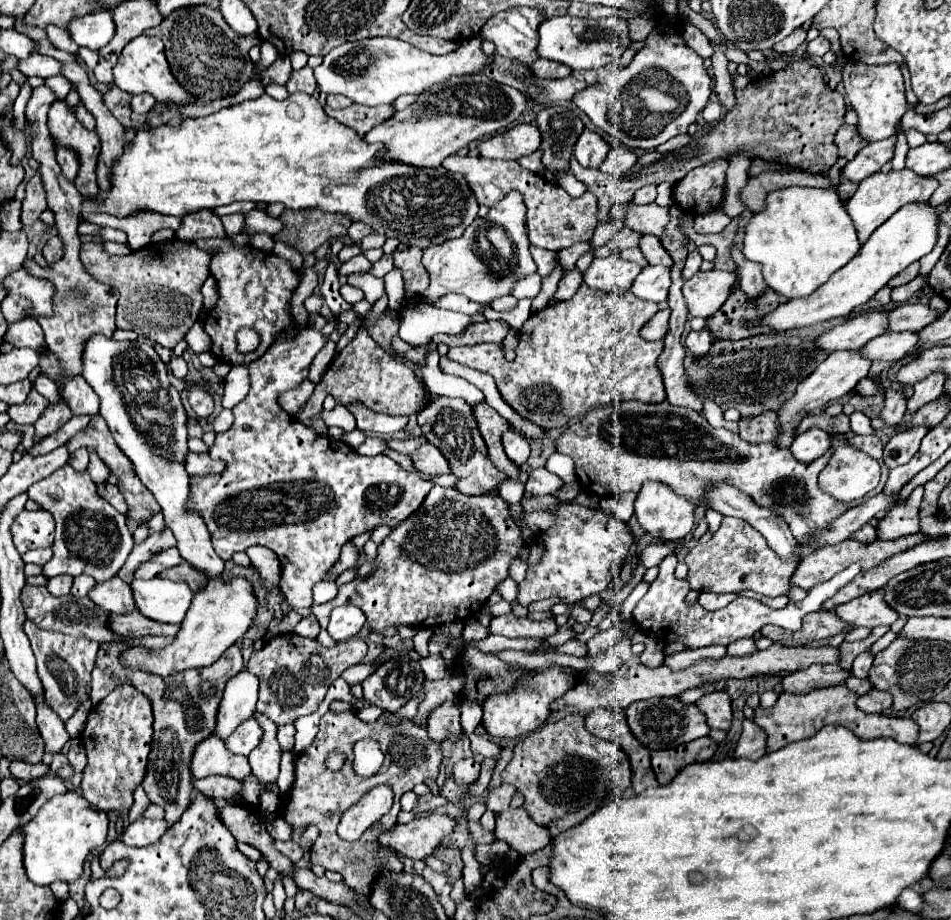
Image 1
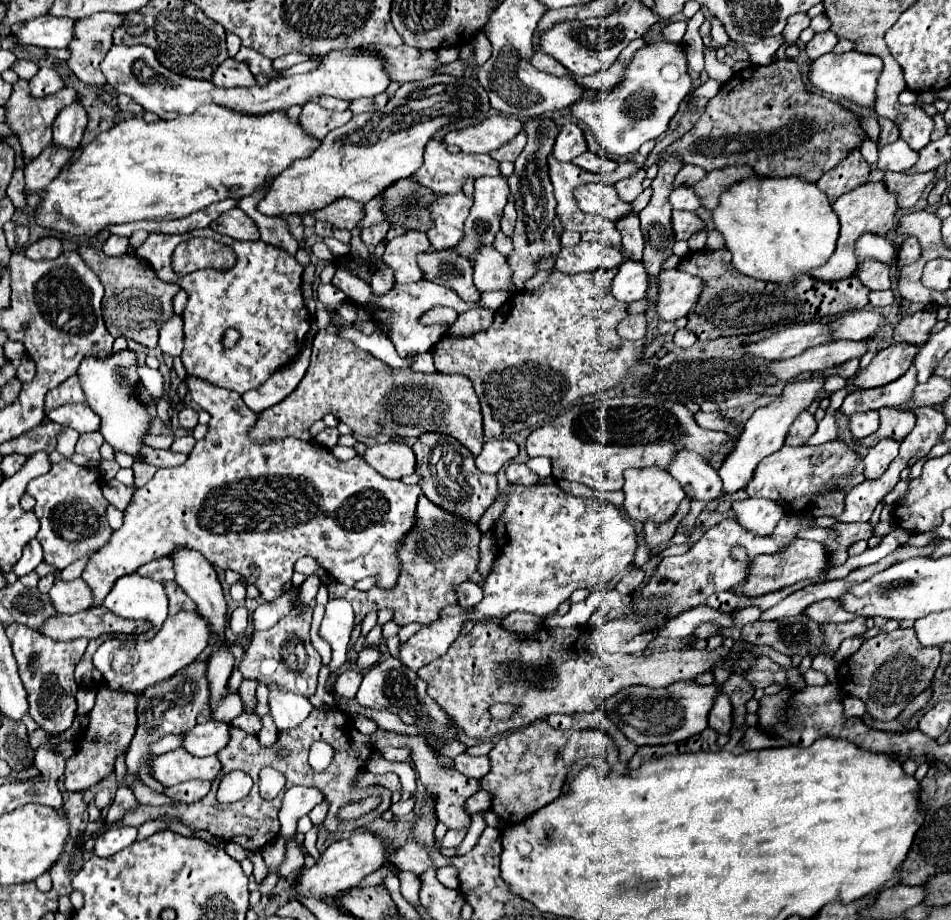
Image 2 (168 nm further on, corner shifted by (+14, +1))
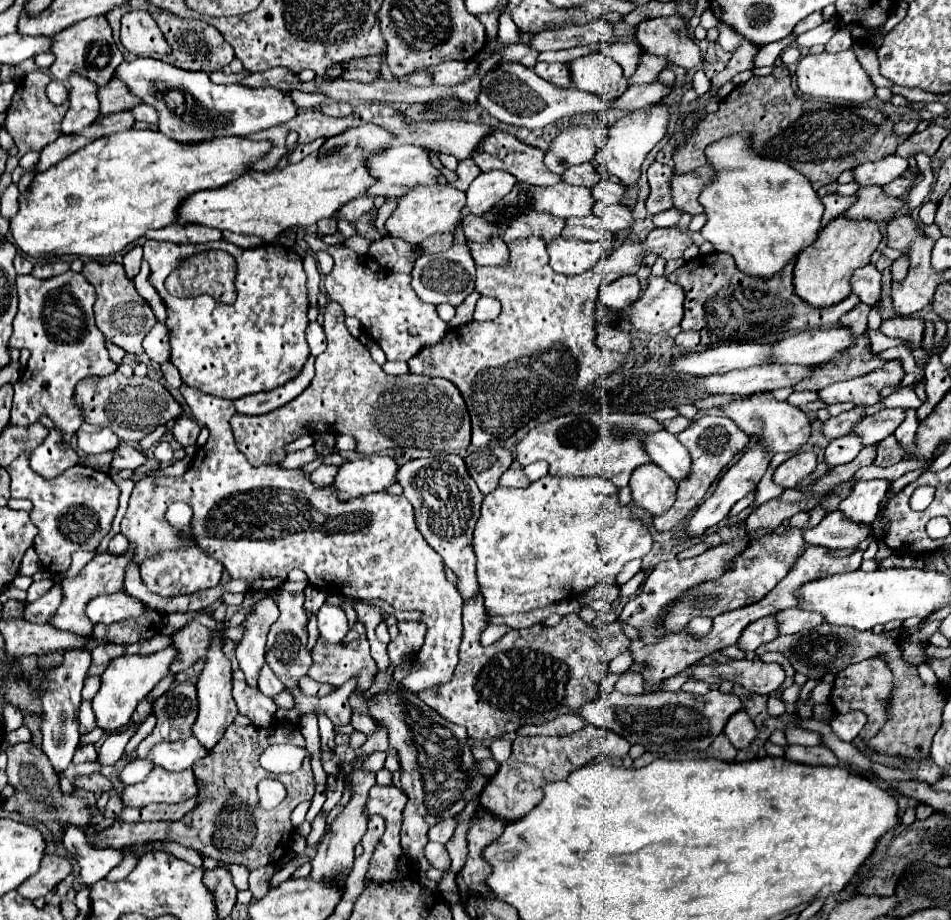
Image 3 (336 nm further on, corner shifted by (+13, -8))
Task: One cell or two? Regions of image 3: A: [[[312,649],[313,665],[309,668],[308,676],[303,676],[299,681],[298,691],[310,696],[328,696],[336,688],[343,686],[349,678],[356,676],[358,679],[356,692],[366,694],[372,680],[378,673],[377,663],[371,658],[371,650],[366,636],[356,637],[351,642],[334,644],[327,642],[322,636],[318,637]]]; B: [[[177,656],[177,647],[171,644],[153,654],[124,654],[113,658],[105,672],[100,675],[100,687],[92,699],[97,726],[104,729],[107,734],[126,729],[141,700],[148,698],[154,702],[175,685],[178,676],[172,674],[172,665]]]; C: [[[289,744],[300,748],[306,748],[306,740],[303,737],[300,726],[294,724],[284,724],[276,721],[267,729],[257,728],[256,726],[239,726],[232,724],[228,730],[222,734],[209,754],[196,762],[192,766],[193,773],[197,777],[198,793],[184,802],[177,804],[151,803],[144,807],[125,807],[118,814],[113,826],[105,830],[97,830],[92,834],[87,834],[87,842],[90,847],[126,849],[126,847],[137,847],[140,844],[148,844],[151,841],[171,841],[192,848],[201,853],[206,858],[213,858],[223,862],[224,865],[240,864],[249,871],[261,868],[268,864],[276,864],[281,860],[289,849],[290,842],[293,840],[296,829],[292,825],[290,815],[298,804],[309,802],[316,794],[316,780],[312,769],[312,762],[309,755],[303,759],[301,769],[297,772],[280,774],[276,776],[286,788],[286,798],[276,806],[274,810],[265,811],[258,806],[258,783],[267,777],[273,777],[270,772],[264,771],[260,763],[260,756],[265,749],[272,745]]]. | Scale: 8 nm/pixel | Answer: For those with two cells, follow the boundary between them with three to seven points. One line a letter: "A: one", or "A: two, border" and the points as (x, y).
A: two, border (308, 674), (317, 681), (328, 682), (336, 687)
B: two, border (171, 674), (169, 673), (146, 697)
C: two, border (196, 796), (196, 805), (178, 819), (135, 822), (117, 819)

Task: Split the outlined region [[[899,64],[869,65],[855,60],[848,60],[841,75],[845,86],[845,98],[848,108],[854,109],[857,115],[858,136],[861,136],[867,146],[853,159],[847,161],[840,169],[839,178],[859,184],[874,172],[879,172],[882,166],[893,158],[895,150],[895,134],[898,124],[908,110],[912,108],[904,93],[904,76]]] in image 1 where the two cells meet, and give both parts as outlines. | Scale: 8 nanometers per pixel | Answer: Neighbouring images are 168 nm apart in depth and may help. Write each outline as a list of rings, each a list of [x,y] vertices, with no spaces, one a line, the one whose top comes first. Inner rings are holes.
[[[848,60],[841,75],[845,86],[845,98],[848,108],[854,109],[857,115],[858,136],[861,136],[864,142],[882,141],[884,139],[895,137],[899,130],[898,124],[908,110],[912,108],[906,100],[904,93],[904,76],[899,64],[869,65],[855,60]]]
[[[890,137],[878,142],[867,144],[853,159],[847,161],[840,169],[839,178],[859,184],[874,172],[879,172],[882,166],[893,158],[896,137]]]

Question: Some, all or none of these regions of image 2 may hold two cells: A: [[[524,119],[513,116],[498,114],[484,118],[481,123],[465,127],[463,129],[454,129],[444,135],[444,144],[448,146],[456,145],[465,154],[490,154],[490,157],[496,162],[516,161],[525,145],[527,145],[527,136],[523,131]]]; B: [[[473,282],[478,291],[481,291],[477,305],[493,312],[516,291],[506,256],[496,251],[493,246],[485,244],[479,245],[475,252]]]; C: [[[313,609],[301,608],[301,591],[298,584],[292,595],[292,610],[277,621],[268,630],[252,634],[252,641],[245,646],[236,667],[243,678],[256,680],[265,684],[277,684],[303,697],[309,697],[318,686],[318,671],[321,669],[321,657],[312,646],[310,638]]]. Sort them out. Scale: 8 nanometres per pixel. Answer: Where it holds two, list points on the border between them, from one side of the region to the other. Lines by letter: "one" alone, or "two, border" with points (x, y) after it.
A: two, border (522, 130), (506, 143), (494, 149), (490, 154)
B: two, border (481, 292), (502, 289), (509, 295)
C: one

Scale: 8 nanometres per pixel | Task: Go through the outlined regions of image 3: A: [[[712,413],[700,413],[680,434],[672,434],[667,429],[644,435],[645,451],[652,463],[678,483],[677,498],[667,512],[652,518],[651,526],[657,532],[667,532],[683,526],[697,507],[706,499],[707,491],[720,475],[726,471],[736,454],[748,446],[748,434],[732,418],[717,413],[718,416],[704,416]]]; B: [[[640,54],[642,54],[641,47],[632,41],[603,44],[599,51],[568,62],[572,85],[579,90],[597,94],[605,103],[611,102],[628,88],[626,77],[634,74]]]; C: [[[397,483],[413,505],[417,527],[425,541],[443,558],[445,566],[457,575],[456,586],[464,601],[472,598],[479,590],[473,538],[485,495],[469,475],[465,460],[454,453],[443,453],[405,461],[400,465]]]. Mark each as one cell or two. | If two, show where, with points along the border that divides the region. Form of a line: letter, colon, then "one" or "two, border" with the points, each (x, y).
A: two, border (677, 435), (676, 438), (691, 458), (691, 472), (678, 483)
B: two, border (599, 51), (610, 55), (620, 65), (625, 77)
C: one

